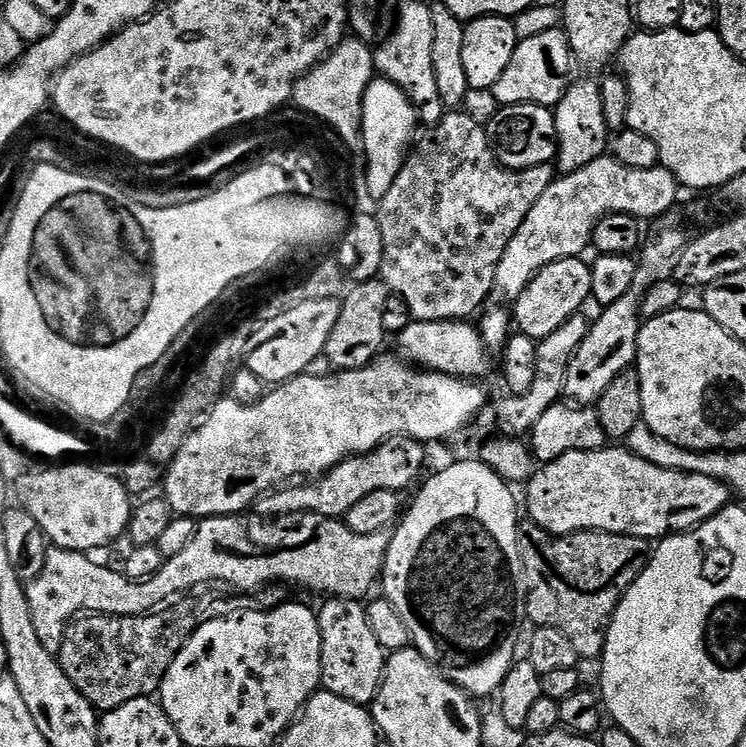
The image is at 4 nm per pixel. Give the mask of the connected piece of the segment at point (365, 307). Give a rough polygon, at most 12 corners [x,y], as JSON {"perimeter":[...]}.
{"perimeter":[[377,278],[343,297],[324,355],[336,372],[385,351],[390,295]]}

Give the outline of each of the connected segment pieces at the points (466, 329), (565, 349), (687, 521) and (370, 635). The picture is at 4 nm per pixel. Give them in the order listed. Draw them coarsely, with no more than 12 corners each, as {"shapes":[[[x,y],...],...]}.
{"shapes":[[[413,320],[395,340],[427,371],[480,378],[490,349],[468,320]],[[577,314],[536,345],[530,390],[496,404],[504,438],[524,438],[556,404],[589,317]],[[624,446],[537,467],[527,519],[552,536],[659,542],[730,504],[718,478]],[[361,601],[318,608],[323,691],[361,706],[388,664]]]}

